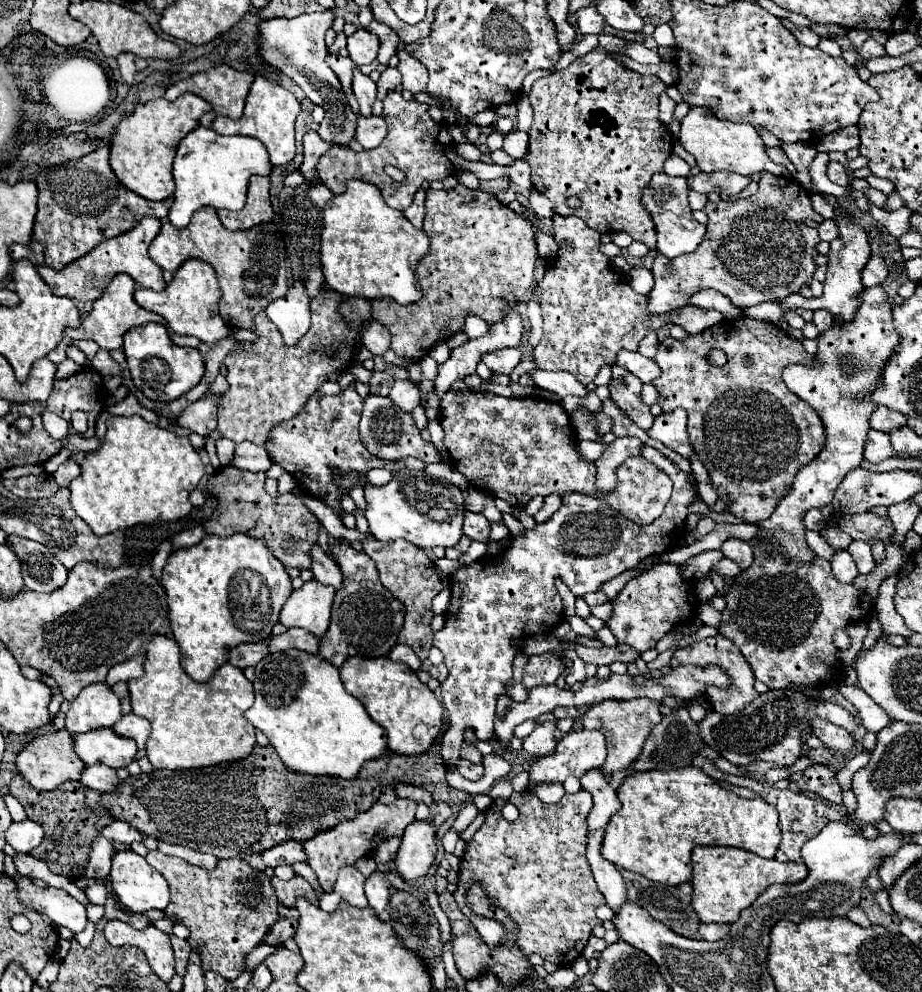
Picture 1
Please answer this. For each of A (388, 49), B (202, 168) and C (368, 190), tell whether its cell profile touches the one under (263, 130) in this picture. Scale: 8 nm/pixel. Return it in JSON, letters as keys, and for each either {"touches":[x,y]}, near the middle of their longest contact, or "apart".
{"A":"apart","B":{"touches":[248,136]},"C":"apart"}

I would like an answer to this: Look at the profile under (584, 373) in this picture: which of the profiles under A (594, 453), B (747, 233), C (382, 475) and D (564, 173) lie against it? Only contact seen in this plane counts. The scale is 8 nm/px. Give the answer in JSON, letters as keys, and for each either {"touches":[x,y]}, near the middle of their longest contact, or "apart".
{"A":"apart","B":{"touches":[659,314]},"C":"apart","D":{"touches":[581,219]}}

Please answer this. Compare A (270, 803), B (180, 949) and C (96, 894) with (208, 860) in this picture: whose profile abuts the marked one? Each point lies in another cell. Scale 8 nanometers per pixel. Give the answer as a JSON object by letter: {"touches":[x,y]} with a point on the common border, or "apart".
{"A":{"touches":[189,848]},"B":"apart","C":"apart"}

